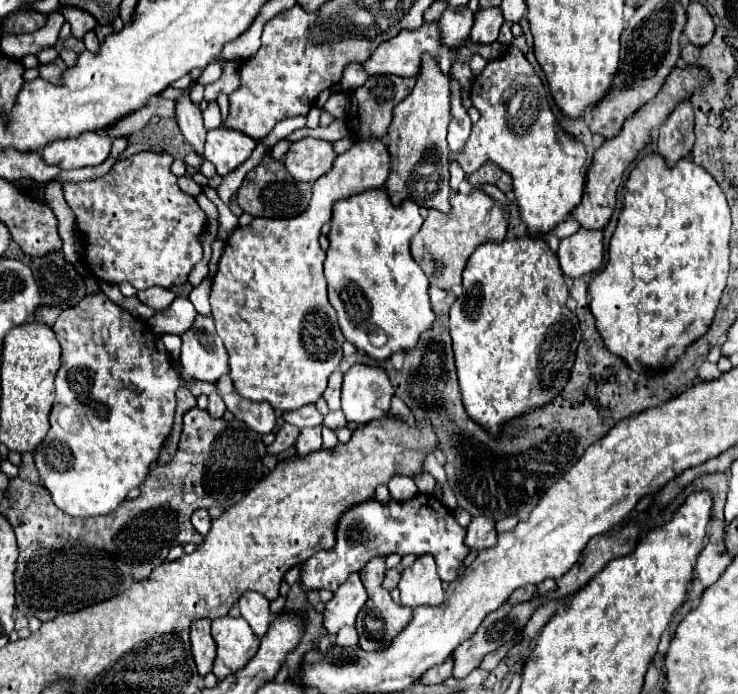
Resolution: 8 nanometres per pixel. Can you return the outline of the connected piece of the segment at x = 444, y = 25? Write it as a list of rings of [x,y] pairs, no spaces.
[[[469,7],[447,9],[439,19],[441,41],[445,47],[459,47],[465,39],[469,39],[473,27],[473,11]]]

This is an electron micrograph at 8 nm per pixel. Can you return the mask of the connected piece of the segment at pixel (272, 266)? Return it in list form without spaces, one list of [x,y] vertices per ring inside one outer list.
[[[359,139],[351,145],[351,149],[337,155],[327,175],[313,183],[313,197],[305,213],[293,219],[253,219],[251,225],[237,227],[229,237],[211,287],[211,313],[217,335],[223,339],[229,353],[229,377],[241,397],[267,401],[279,411],[293,411],[315,403],[323,395],[329,375],[343,359],[341,345],[345,337],[339,331],[337,313],[327,299],[327,285],[323,277],[325,253],[319,247],[321,227],[331,219],[331,207],[335,201],[367,189],[383,187],[389,167],[389,151],[381,139]]]

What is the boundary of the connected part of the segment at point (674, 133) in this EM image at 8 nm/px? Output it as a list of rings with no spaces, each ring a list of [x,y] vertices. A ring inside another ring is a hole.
[[[685,99],[673,109],[673,113],[661,125],[657,153],[661,153],[669,165],[675,165],[679,159],[691,153],[695,143],[693,123],[693,105],[689,99]]]

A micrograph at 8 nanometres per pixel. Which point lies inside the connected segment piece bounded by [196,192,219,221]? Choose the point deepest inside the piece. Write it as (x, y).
(209, 208)

